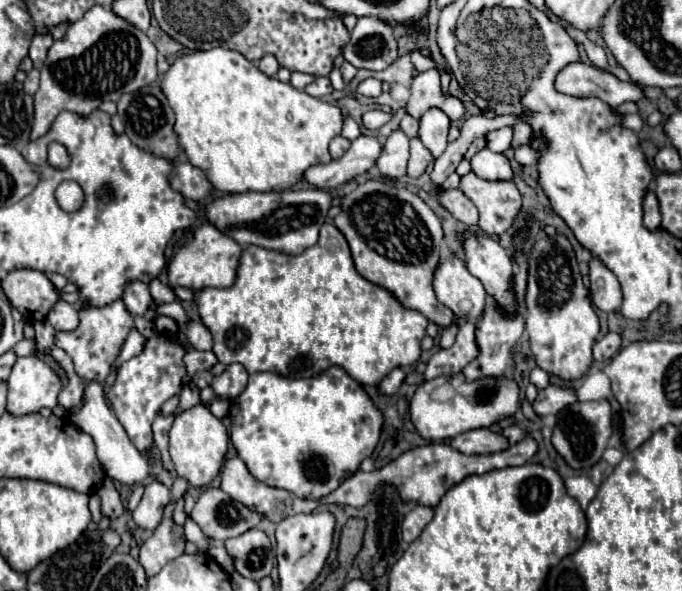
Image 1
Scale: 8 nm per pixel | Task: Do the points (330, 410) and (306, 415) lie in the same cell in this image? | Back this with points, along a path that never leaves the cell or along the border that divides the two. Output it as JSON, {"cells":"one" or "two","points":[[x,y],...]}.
{"cells":"one","points":[[320,405]]}

